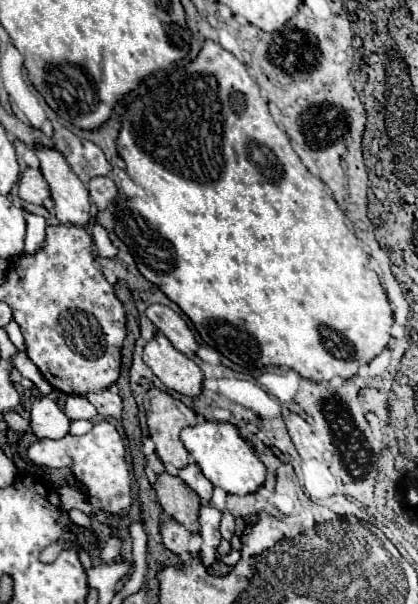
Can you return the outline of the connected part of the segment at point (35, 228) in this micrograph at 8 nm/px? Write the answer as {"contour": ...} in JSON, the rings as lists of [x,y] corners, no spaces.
{"contour":[[[25,212],[25,222],[27,222],[27,236],[25,236],[25,254],[31,254],[35,250],[39,250],[39,246],[45,240],[45,218],[43,216],[35,216]]]}

